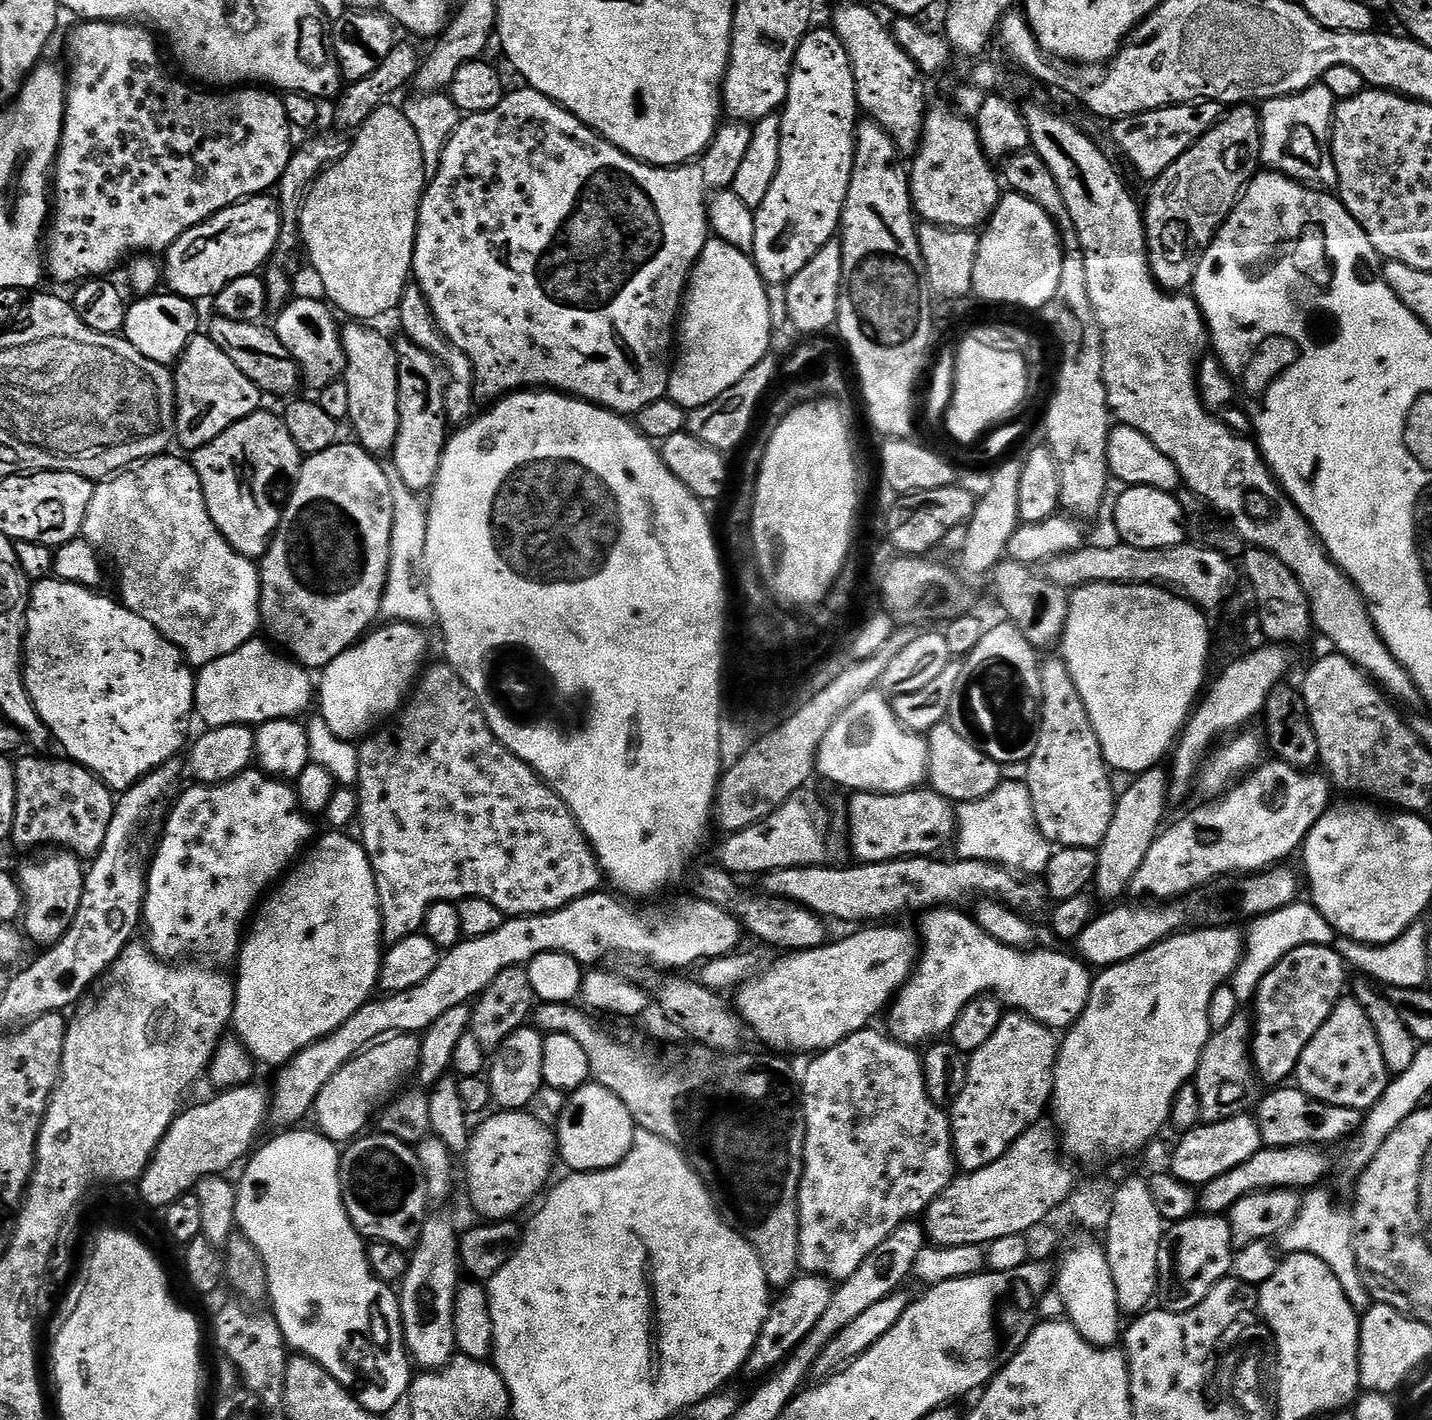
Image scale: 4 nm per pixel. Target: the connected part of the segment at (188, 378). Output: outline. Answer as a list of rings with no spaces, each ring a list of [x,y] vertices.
[[[193,336],[174,368],[175,443],[187,450],[206,446],[242,418],[261,411],[260,399],[260,387],[250,382],[250,378],[246,378],[246,374],[242,374],[226,354],[222,354],[211,336]]]

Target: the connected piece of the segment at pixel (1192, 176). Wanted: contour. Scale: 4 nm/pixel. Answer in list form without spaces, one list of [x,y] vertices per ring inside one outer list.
[[[1250,104],[1235,105],[1149,185],[1150,192],[1142,208],[1148,264],[1165,291],[1182,292],[1191,287],[1201,253],[1259,171],[1260,156],[1259,111]]]

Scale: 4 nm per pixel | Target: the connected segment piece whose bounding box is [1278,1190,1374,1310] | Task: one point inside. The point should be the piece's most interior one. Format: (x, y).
(1321, 1228)

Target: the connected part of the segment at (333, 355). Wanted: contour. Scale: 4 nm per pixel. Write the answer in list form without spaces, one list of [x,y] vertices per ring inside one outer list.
[[[293,298],[275,313],[274,323],[276,337],[296,359],[303,383],[308,383],[313,390],[324,388],[344,375],[344,347],[340,341],[342,328],[339,323],[336,325],[333,309],[320,300]]]

